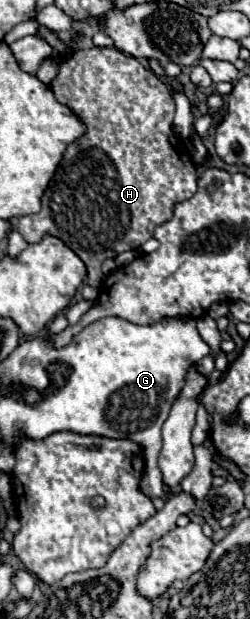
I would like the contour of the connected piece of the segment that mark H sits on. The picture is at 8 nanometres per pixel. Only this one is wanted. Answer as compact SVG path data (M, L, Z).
M116 47L76 51L60 63L60 73L50 83L50 89L62 105L70 107L74 115L82 119L86 133L68 147L66 159L60 161L48 189L42 195L40 213L20 217L16 231L20 231L28 243L38 243L46 233L60 237L86 263L88 285L102 287L102 261L116 257L122 251L140 249L158 225L172 219L174 205L196 193L196 165L190 151L186 147L182 149L180 139L172 131L172 91L136 57L126 55Z

